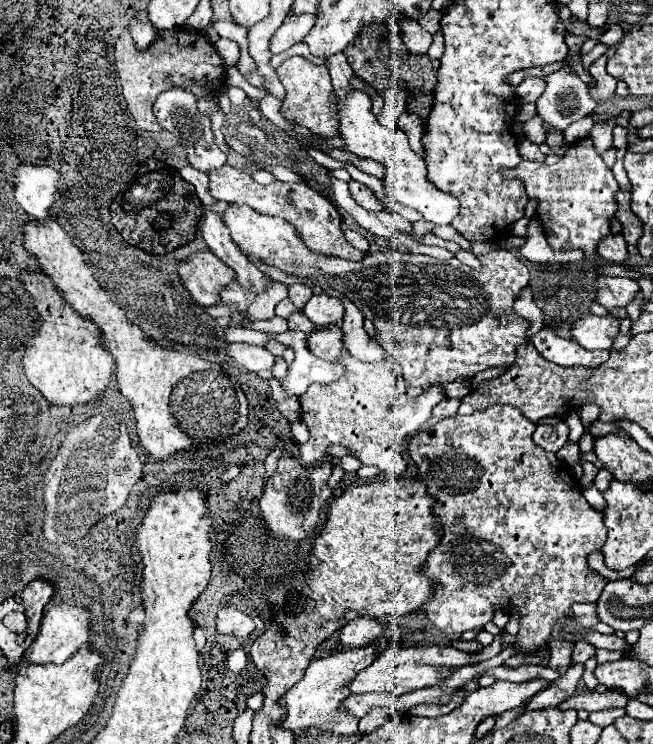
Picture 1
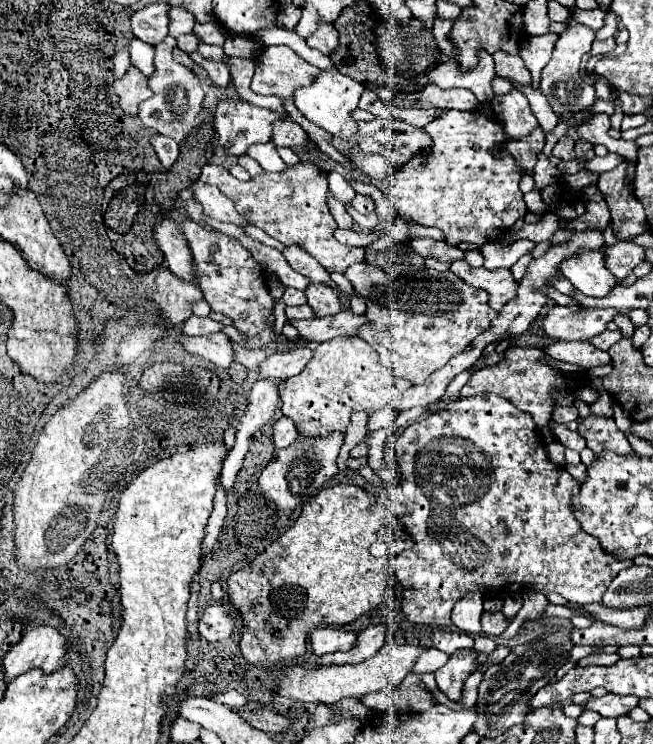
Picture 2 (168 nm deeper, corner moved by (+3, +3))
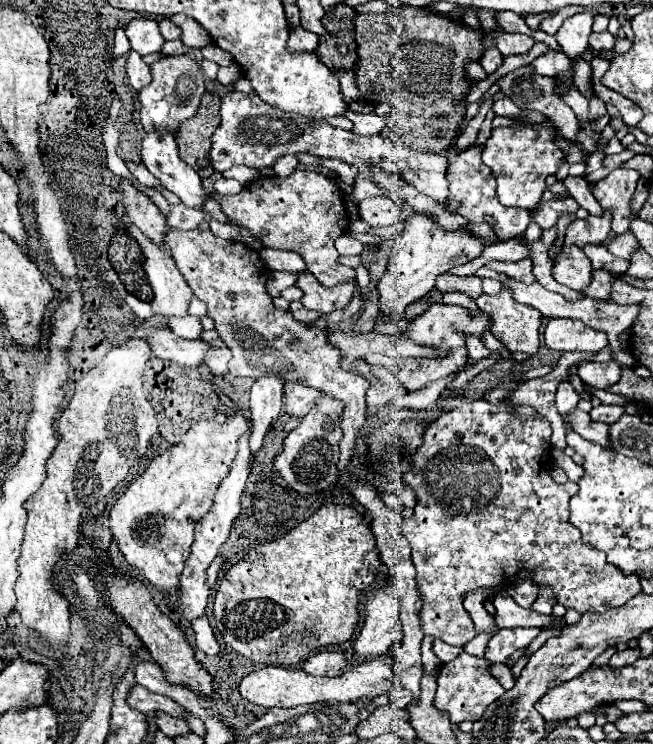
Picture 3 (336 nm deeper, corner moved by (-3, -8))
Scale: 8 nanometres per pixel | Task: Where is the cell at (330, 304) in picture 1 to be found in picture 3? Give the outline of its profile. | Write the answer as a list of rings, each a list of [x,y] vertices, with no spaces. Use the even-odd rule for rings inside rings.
[[[308,270],[298,276],[296,286],[304,292],[302,304],[308,310],[316,310],[320,314],[330,314],[334,310],[342,310],[352,300],[352,294],[354,294],[354,282],[326,288]]]

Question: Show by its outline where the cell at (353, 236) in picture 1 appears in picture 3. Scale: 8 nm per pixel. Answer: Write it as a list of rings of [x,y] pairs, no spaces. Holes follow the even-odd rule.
[[[342,234],[342,236],[336,240],[336,250],[338,250],[342,256],[352,256],[352,254],[362,254],[364,246],[362,246],[358,240],[354,240],[352,236]]]

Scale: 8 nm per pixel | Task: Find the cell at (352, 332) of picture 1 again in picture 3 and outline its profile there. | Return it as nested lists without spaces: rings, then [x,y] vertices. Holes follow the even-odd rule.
[[[264,248],[260,252],[260,256],[268,264],[270,270],[292,272],[296,276],[298,276],[298,272],[306,270],[304,258],[300,254],[296,254],[296,252],[290,252],[290,250],[270,250],[270,248]]]

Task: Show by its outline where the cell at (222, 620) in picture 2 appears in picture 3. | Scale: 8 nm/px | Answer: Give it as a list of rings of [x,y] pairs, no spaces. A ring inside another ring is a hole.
[[[200,616],[200,618],[192,620],[192,628],[194,628],[194,634],[196,634],[196,646],[204,654],[218,654],[220,652],[220,644],[218,644],[216,634],[214,634],[206,616]]]

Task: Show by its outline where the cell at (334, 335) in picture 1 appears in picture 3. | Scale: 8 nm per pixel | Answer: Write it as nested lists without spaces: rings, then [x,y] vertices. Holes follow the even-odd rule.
[[[262,376],[252,384],[252,390],[250,390],[252,452],[256,452],[262,446],[264,434],[268,432],[270,424],[278,418],[282,408],[282,394],[284,394],[284,380],[280,380],[278,376]]]

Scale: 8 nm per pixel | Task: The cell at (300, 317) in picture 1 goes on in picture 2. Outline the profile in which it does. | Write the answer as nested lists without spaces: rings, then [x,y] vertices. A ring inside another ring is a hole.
[[[340,311],[336,315],[328,317],[312,317],[304,321],[290,321],[302,337],[308,337],[308,341],[322,343],[336,337],[352,337],[358,333],[362,325],[366,325],[364,315],[354,315],[352,311]]]

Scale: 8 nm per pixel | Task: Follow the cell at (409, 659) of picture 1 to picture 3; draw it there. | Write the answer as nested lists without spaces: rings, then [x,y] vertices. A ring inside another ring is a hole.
[[[392,654],[378,656],[370,662],[364,662],[354,668],[346,668],[342,676],[328,678],[328,676],[308,676],[302,668],[282,668],[282,666],[266,666],[260,670],[250,672],[242,684],[240,694],[250,700],[252,704],[264,708],[294,708],[302,704],[316,704],[316,702],[342,702],[342,704],[356,704],[362,700],[372,700],[380,694],[388,694],[392,688]]]

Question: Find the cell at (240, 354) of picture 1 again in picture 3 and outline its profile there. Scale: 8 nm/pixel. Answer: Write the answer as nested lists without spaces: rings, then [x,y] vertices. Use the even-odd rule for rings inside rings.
[[[128,328],[126,336],[146,338],[152,346],[154,356],[164,360],[182,360],[182,364],[206,364],[206,354],[212,346],[204,340],[184,340],[172,330],[136,330]]]

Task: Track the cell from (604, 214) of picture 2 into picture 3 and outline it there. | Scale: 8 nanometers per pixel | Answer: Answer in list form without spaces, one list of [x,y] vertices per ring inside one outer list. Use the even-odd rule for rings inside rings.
[[[522,66],[510,74],[506,74],[504,78],[498,80],[498,86],[502,88],[502,92],[514,100],[514,104],[518,104],[520,108],[524,110],[538,110],[542,112],[548,120],[552,120],[552,124],[556,124],[556,130],[568,138],[568,140],[574,140],[576,138],[576,132],[580,132],[580,124],[572,112],[570,106],[566,106],[556,94],[554,94],[554,86],[556,86],[556,80],[554,78],[548,78],[548,76],[540,76],[536,74],[530,66]]]

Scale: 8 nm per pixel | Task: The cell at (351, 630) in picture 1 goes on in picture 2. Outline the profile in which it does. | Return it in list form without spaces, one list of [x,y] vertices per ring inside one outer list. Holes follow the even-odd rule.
[[[322,627],[314,629],[310,635],[310,647],[316,657],[334,653],[334,651],[348,651],[356,641],[354,631],[344,631],[338,627]]]

